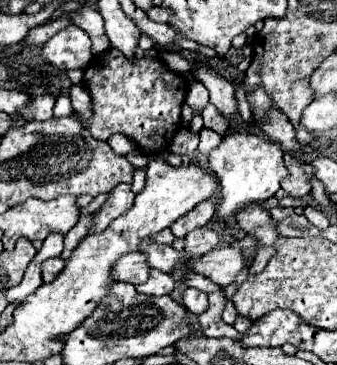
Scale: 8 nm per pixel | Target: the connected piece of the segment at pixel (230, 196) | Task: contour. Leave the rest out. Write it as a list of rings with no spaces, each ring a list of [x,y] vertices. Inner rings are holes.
[[[232,133],[222,139],[222,143],[208,155],[208,171],[218,177],[220,183],[220,205],[218,219],[228,219],[240,209],[252,203],[264,203],[274,197],[280,189],[280,181],[288,177],[288,169],[282,163],[284,151],[280,145],[254,133]]]

